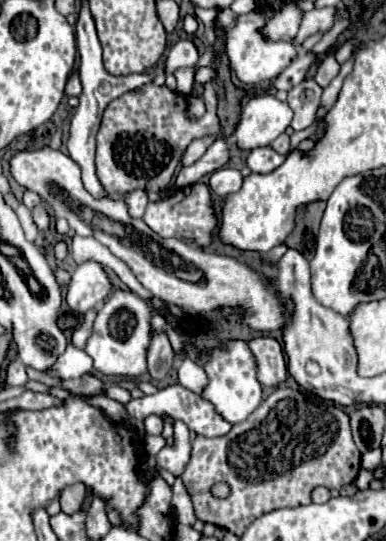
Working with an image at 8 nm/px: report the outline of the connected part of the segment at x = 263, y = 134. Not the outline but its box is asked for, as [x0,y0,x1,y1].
[235,94,293,150]

